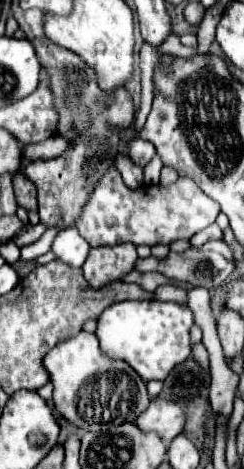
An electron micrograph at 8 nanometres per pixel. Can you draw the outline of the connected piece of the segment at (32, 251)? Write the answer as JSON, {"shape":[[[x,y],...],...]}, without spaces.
{"shape":[[[59,228],[47,229],[38,241],[20,249],[20,259],[24,262],[31,262],[37,257],[49,252],[51,244],[59,231]]]}

